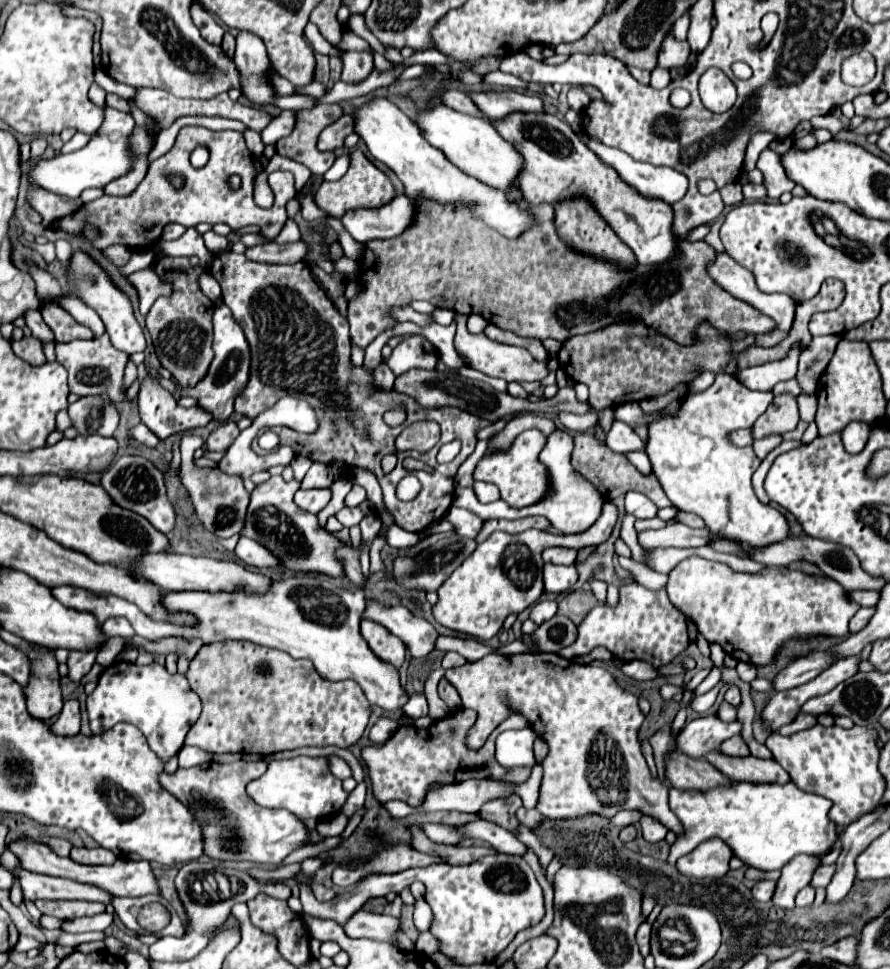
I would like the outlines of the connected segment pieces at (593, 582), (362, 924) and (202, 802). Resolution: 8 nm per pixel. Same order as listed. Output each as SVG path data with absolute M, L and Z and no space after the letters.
M590 578L588 584L592 586L592 592L596 599L600 603L605 603L607 597L607 584L603 581L596 580L596 578Z
M358 910L352 920L344 926L344 932L350 938L370 938L380 940L390 946L398 946L396 934L402 930L400 918L392 918L386 914L376 914L370 910Z
M232 762L194 766L188 770L178 768L174 774L162 774L160 784L170 790L180 802L184 802L192 816L202 826L204 854L216 860L232 862L254 862L280 866L284 858L310 844L308 826L288 810L262 808L246 794L246 784L260 778L268 770L268 762Z

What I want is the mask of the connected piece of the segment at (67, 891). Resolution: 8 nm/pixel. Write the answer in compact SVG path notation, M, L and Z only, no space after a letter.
M16 870L22 890L24 890L24 900L36 902L36 900L96 900L110 904L112 894L106 890L100 890L96 886L88 886L82 882L72 882L66 878L52 878L52 876L42 876L34 874L28 870Z

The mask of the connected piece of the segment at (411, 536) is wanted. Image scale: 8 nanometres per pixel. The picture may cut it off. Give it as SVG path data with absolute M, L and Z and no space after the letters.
M394 525L390 528L381 528L378 536L386 534L386 542L388 545L396 548L410 548L415 546L420 541L419 533L410 533L402 530Z

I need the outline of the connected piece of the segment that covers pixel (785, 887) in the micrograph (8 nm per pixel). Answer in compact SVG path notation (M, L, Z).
M794 858L792 862L788 862L788 866L782 868L782 874L776 882L776 890L772 896L774 906L792 910L798 890L810 884L812 870L816 870L818 864L820 862L812 862L812 858Z

